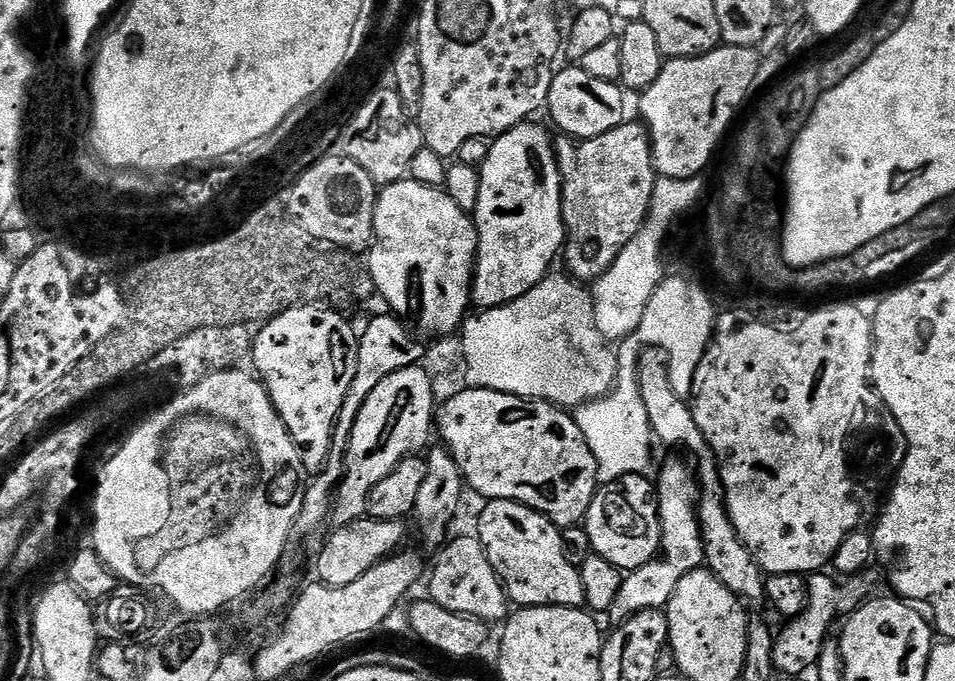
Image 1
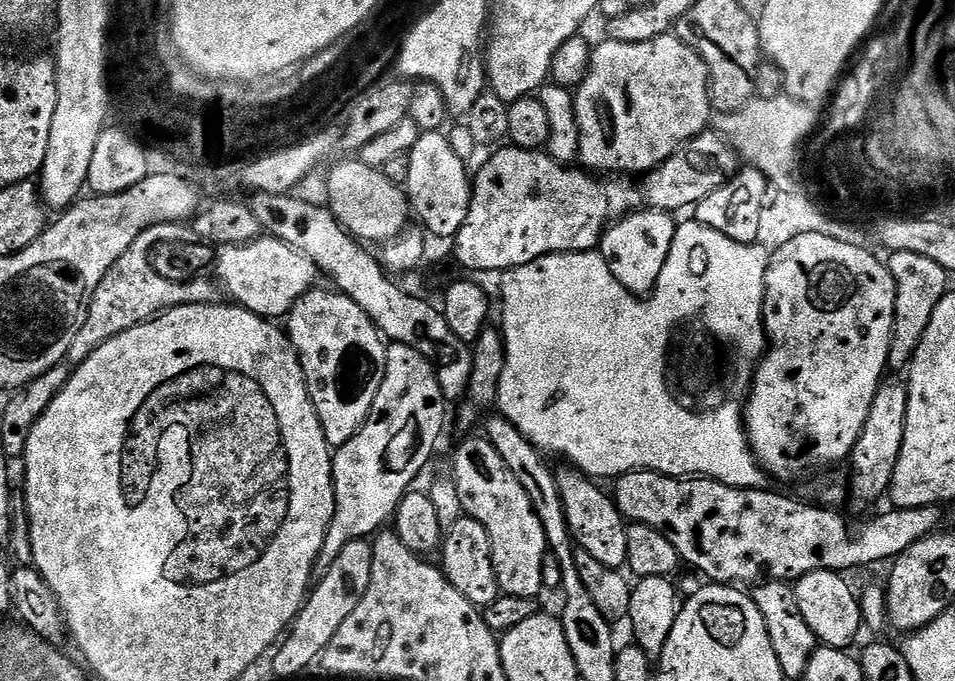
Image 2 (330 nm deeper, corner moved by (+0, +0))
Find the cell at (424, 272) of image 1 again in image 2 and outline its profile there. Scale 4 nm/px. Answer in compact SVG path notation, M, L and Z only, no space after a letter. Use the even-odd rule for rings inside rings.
M358 158L344 159L348 160L334 165L328 176L327 207L336 215L342 227L347 228L359 241L393 240L404 231L410 220L410 205L405 189L390 182L381 169L366 166Z

